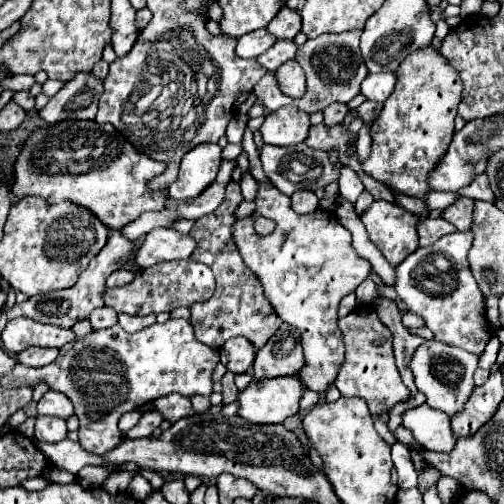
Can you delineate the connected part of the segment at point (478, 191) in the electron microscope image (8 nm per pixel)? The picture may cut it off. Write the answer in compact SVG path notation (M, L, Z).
M485 174L477 176L469 186L461 188L459 190L461 196L467 196L467 198L473 198L473 200L485 200L485 202L495 202L495 194L489 186L489 178Z

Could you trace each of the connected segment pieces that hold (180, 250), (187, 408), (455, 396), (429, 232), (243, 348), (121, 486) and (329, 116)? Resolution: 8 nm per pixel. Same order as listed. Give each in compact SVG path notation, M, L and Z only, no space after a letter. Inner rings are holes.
M155 228L135 252L135 264L139 268L149 268L167 260L185 260L193 254L195 246L197 242L191 234L181 234L173 228Z
M169 394L163 398L157 398L151 404L153 410L159 410L163 420L167 420L169 424L175 424L177 420L192 416L195 414L192 403L189 398L181 396L181 394Z
M429 340L429 342L423 342L415 350L409 368L415 374L415 384L417 384L419 392L423 392L427 396L427 404L435 410L441 410L449 416L455 416L465 408L469 394L475 388L473 372L477 370L477 356L471 352L465 352L461 348L445 346L443 342Z
M427 218L423 222L419 222L417 226L417 232L419 232L419 246L429 246L433 244L435 240L439 240L441 236L445 234L451 234L455 232L457 228L453 224L449 224L447 220L443 218Z
M235 336L221 346L221 364L233 374L243 374L251 368L255 354L257 350L247 338Z
M122 470L108 477L108 487L103 487L104 490L111 495L115 495L120 492L125 492L130 481L132 480L133 472Z
M333 102L333 106L325 106L323 114L325 114L327 128L335 126L337 122L343 122L343 118L347 116L347 112L349 112L349 106L347 104L341 104L341 102Z

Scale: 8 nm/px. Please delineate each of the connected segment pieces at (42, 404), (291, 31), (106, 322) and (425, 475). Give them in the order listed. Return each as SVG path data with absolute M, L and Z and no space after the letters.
M49 390L39 402L37 402L37 410L39 414L45 414L45 416L59 416L63 420L71 418L73 416L73 404L71 400L61 394L61 392L53 392Z
M283 8L267 26L267 30L277 38L295 38L295 34L301 30L301 16L297 14L297 10Z
M97 308L97 310L93 310L89 320L91 320L91 326L95 330L111 328L111 326L117 324L117 312L113 308Z
M427 464L427 470L423 470L421 474L419 474L419 490L423 492L425 488L429 488L429 486L433 486L433 484L437 484L437 480L439 480L439 470L435 470L431 464Z

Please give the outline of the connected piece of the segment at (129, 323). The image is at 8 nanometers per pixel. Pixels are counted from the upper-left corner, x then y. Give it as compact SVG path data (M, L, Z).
M119 314L119 324L123 326L125 332L137 332L145 326L155 324L157 316L129 316L129 314Z

